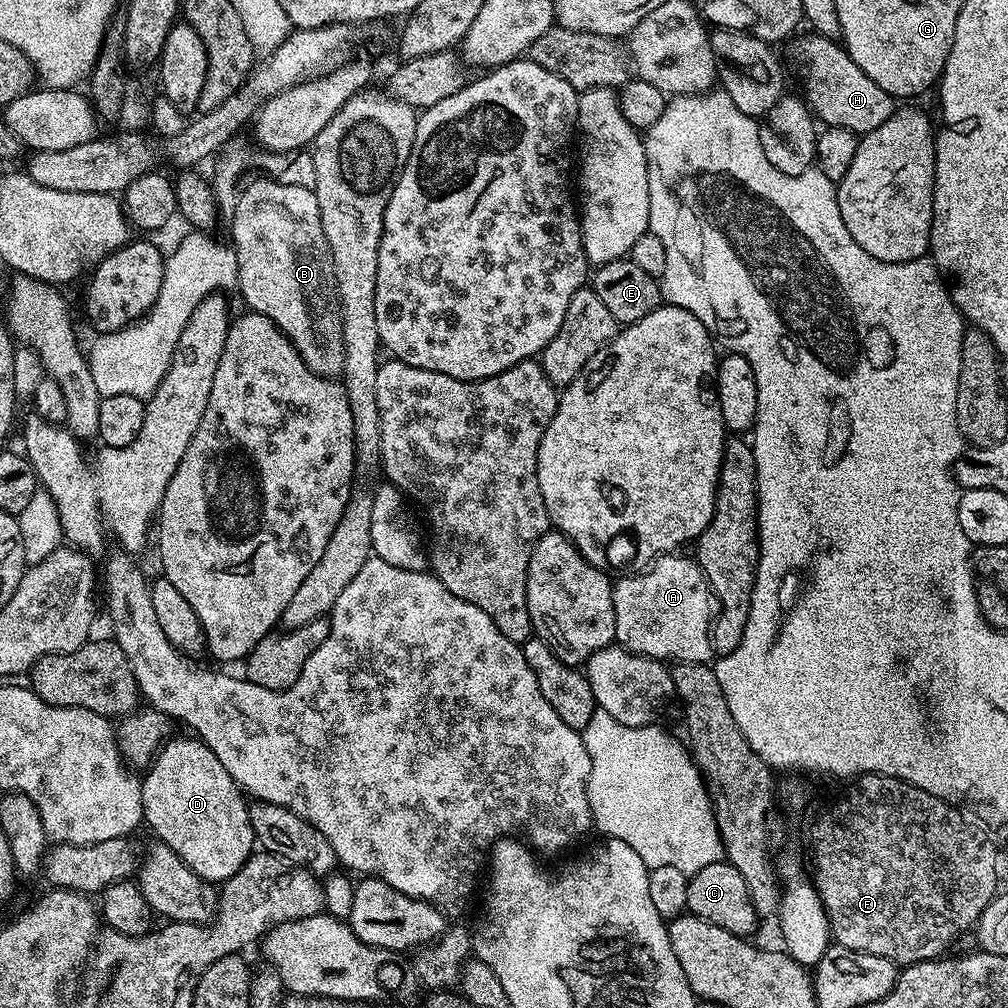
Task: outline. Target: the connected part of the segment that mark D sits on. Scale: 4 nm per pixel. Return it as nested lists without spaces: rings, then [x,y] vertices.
[[[199,738],[191,739],[169,739],[143,773],[140,793],[144,824],[152,827],[156,835],[153,837],[159,843],[170,846],[170,850],[174,850],[174,854],[178,854],[178,858],[182,858],[182,862],[194,870],[194,874],[213,886],[219,886],[238,874],[240,867],[248,861],[254,851],[256,835],[250,826],[245,793],[232,781],[230,774],[226,774],[226,766],[214,758],[214,750],[207,748]]]

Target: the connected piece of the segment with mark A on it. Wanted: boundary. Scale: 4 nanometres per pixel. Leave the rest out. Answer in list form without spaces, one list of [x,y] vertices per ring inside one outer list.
[[[684,554],[657,556],[643,571],[636,570],[633,576],[624,576],[620,581],[617,579],[613,583],[615,643],[628,652],[633,652],[635,656],[646,656],[650,660],[677,664],[708,664],[714,656],[712,589],[708,587],[708,579],[704,577],[704,572],[695,559],[691,555],[680,555]]]

